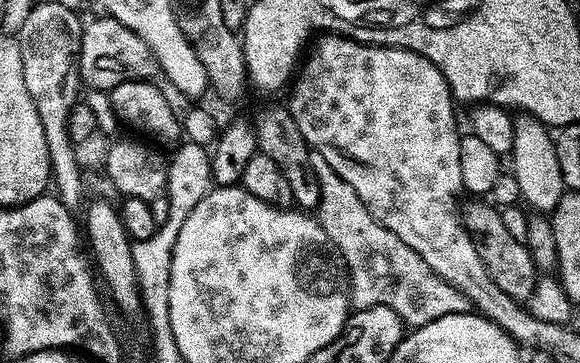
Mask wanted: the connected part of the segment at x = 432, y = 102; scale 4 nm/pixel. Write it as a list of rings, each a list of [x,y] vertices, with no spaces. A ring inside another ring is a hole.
[[[327,34],[322,37],[324,40],[316,39],[314,41],[314,44],[316,44],[315,49],[311,52],[311,57],[307,61],[305,61],[306,59],[302,61],[301,67],[294,77],[295,93],[291,96],[289,107],[293,122],[297,122],[297,130],[301,130],[301,134],[307,139],[308,145],[314,151],[319,152],[321,158],[325,158],[325,162],[329,162],[329,166],[333,166],[333,170],[337,170],[339,177],[345,182],[349,182],[349,186],[353,186],[357,198],[361,198],[361,202],[377,223],[388,228],[393,234],[397,234],[397,238],[401,238],[401,242],[405,242],[405,246],[409,246],[417,254],[420,254],[425,264],[434,273],[437,273],[443,281],[449,282],[450,285],[458,289],[480,315],[486,317],[487,320],[493,321],[495,325],[509,333],[511,330],[511,303],[514,299],[509,295],[505,295],[492,282],[491,276],[480,257],[478,243],[474,235],[467,230],[461,213],[461,204],[459,208],[457,202],[459,192],[464,191],[461,172],[461,150],[459,149],[461,132],[455,129],[455,112],[451,109],[453,97],[442,70],[433,61],[429,61],[421,54],[411,52],[407,48],[376,47],[374,44],[360,43],[354,38],[346,40],[343,36],[335,35]]]

